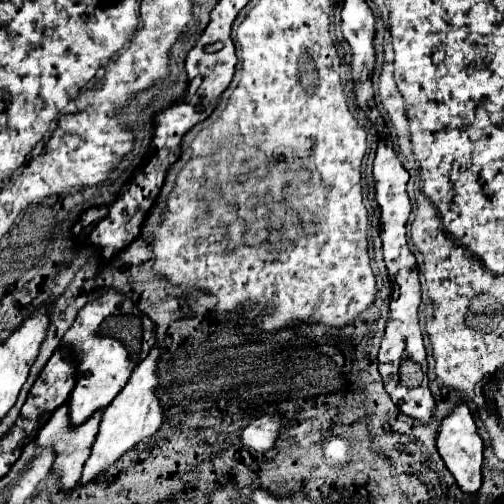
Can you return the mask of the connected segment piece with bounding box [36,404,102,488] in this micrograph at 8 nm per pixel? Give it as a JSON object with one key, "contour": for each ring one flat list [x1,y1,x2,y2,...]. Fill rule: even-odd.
{"contour":[[62,404,60,408,56,408,56,412,50,416,50,420,42,426,42,430,36,438,38,446,52,446,56,450,56,460,54,460,52,470,60,474,64,488,74,488,74,484,78,484,78,480,82,476,82,464,86,464,86,460,90,458,90,448,94,444,94,436,98,434,100,418,102,418,102,410,98,410,96,416,90,416,90,420,86,420,86,424,80,424,78,428,70,428,70,416,66,416,66,404]]}

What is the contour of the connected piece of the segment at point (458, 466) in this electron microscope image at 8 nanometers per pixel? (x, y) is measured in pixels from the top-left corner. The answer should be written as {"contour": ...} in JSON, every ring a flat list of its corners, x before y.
{"contour":[[460,402,452,408,452,412,448,416,444,416,444,420,438,428,438,434,436,434,436,448,438,448,438,454,442,456,442,460,446,462,446,468,452,472,458,486,462,488,462,492,470,492,470,494,478,492,482,486,480,468,482,468,484,442,478,436,478,430,476,430,476,424,474,424,468,404]]}

